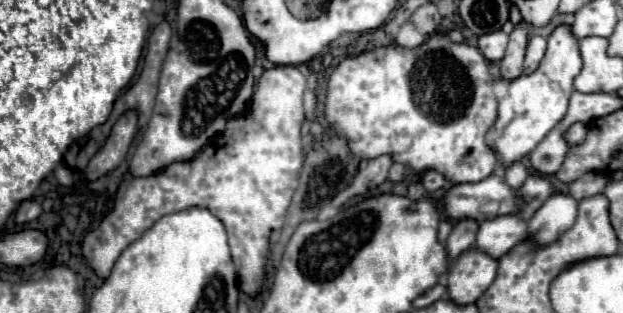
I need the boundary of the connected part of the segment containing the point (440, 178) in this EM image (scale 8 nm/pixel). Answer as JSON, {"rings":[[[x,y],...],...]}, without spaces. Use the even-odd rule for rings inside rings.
{"rings":[[[427,170],[425,176],[423,176],[423,184],[425,184],[427,192],[435,192],[435,190],[439,190],[439,188],[443,188],[447,184],[447,178],[441,172]]]}

